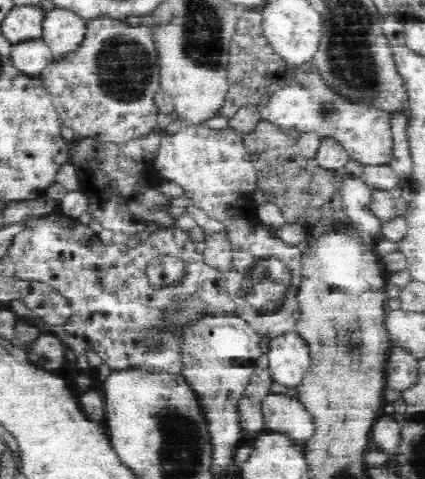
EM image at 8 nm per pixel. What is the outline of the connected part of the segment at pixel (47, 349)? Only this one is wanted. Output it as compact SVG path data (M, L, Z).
M41 333L38 341L34 343L32 350L28 350L28 354L42 367L48 370L59 372L65 364L65 356L67 348L62 344L62 340L50 333Z

